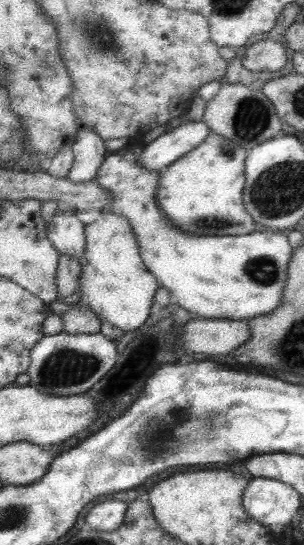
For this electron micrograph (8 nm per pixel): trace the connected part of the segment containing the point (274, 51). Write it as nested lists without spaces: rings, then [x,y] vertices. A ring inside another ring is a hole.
[[[257,38],[254,44],[246,49],[241,64],[249,72],[278,71],[286,63],[286,53],[276,41]]]

